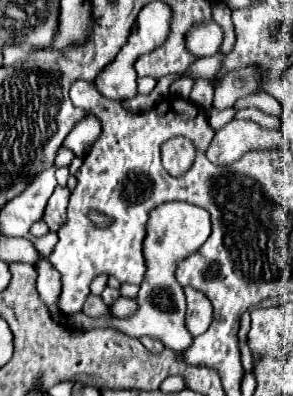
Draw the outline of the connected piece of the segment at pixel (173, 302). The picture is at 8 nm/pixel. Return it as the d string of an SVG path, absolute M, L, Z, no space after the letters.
M166 202L152 210L148 226L146 226L146 240L144 240L144 256L148 262L148 272L144 276L144 284L138 292L138 312L130 318L114 318L106 322L104 318L90 318L85 314L77 313L70 318L70 326L76 329L90 330L92 326L112 326L118 328L134 338L152 336L172 348L176 352L186 350L192 344L192 334L186 326L186 300L182 286L174 280L176 262L186 258L190 252L196 252L206 238L210 236L210 214L204 208L198 208L188 202Z

